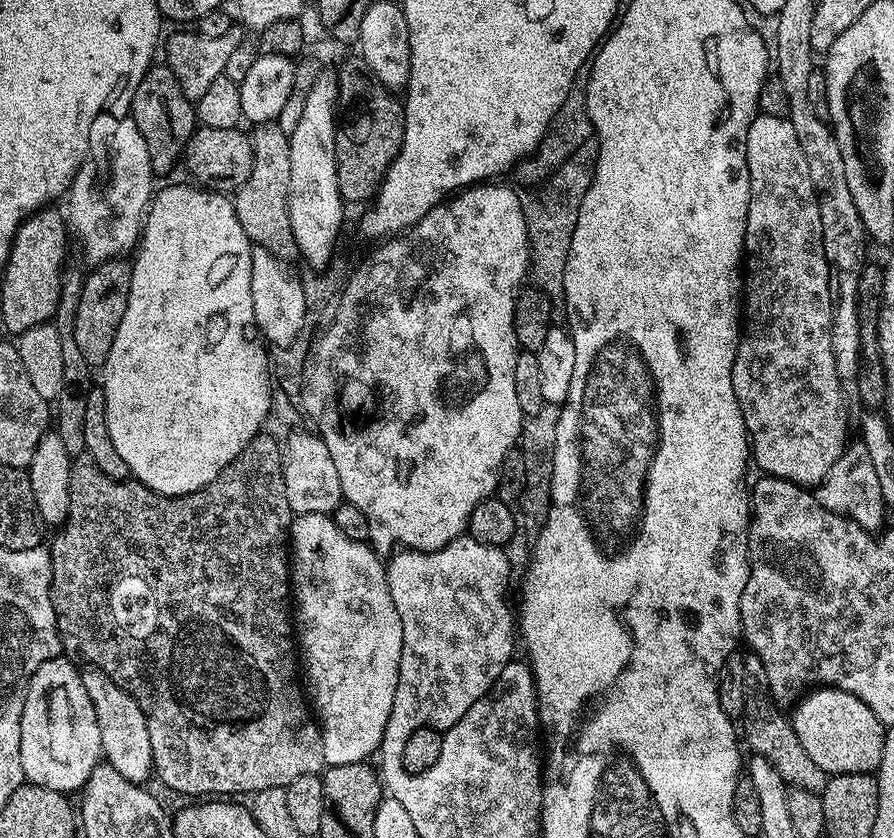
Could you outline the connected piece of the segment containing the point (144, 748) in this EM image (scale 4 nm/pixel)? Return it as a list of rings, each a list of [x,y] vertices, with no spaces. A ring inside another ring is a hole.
[[[88,666],[81,671],[82,686],[86,686],[86,694],[90,694],[90,702],[94,706],[94,714],[98,718],[98,734],[100,735],[100,751],[103,759],[126,782],[147,785],[153,779],[152,751],[150,750],[150,730],[146,726],[146,714],[142,706],[110,674]]]

